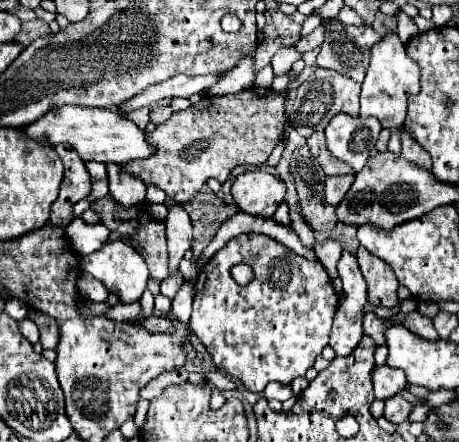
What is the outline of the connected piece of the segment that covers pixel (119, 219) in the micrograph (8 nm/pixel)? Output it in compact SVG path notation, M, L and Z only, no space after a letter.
M104 196L92 202L92 210L100 216L100 222L108 228L108 230L116 230L120 232L120 238L142 254L142 258L148 264L150 276L158 282L162 282L168 276L168 252L166 252L166 224L160 220L154 220L150 216L150 212L146 210L146 206L130 206L124 208L120 206L112 196Z

